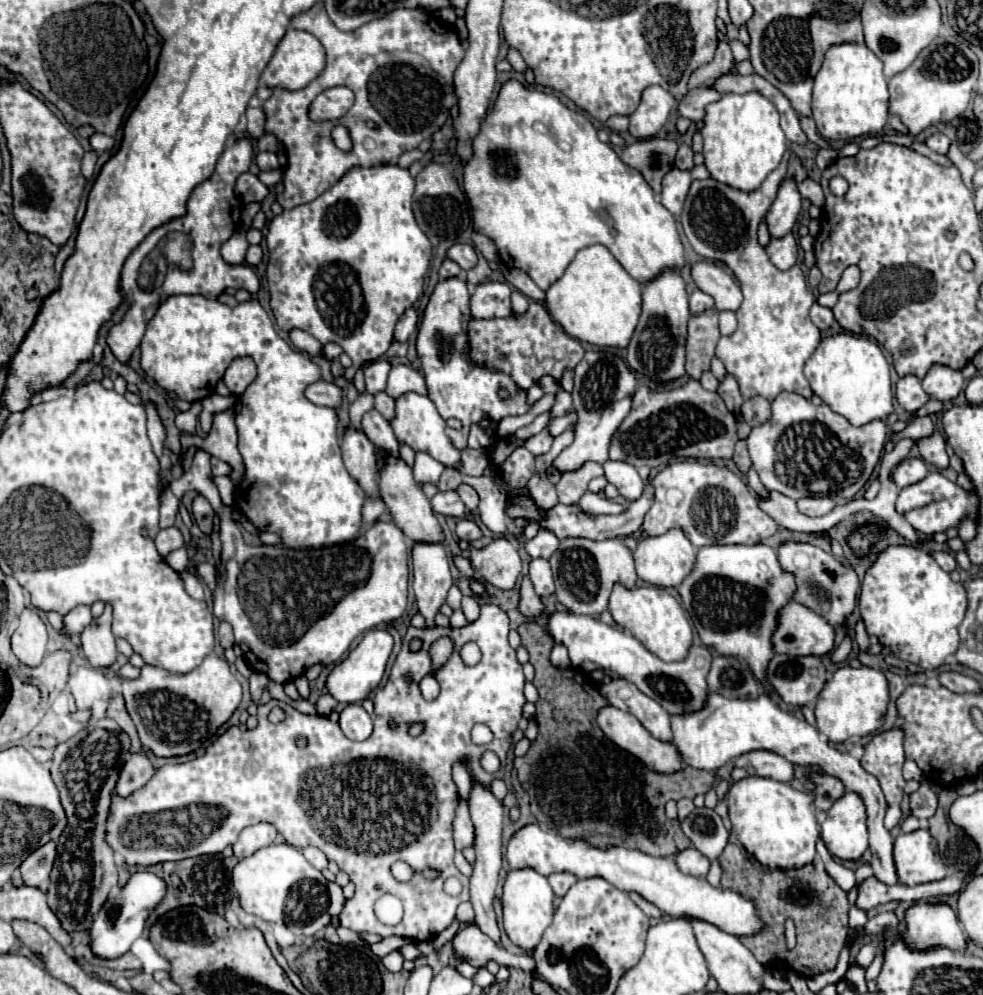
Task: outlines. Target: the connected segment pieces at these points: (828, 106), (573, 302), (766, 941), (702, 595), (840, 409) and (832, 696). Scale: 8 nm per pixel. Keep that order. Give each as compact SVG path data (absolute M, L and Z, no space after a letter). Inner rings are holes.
M841 43L829 47L823 67L815 77L811 109L819 135L829 141L847 141L881 133L889 117L889 89L883 63L867 45Z
M603 245L581 249L545 297L545 307L565 333L599 347L627 347L641 315L641 283Z
M733 843L725 847L719 861L723 869L721 887L733 887L743 895L753 895L753 899L757 899L757 907L761 907L761 915L769 919L769 935L741 939L745 947L753 951L759 963L765 963L765 967L769 967L769 959L773 959L773 955L781 951L781 955L785 955L785 965L795 969L801 977L813 977L823 971L835 969L847 937L849 901L847 893L825 873L823 867L819 869L811 863L801 869L767 871L753 857L741 853L741 849ZM787 917L791 917L797 927L797 947L793 951L787 951L785 947L783 923Z
M763 543L701 547L697 553L697 567L693 569L693 575L689 575L689 579L679 585L679 595L683 597L685 609L691 617L695 617L693 625L699 633L699 639L721 655L735 655L743 659L767 695L773 695L773 687L767 681L767 665L775 657L773 635L779 625L777 613L793 599L795 591L795 575L785 571L777 559L777 551Z
M837 333L821 339L815 353L805 363L805 377L811 383L813 393L819 395L833 411L849 419L855 427L873 419L887 419L893 411L889 363L879 345L869 337Z
M839 667L833 677L825 683L821 695L815 703L815 719L817 729L831 743L843 743L851 737L865 737L875 733L883 725L883 715L887 711L889 691L887 679L879 669L873 667Z

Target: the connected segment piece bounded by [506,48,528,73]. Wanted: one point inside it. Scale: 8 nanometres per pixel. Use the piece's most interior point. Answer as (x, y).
(517, 62)

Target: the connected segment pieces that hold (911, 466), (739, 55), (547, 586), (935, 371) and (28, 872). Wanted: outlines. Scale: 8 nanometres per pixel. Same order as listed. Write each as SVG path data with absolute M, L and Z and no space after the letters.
M907 457L907 459L903 459L903 461L893 469L891 479L893 479L893 483L895 483L899 489L903 489L903 487L907 487L907 485L913 485L913 483L921 481L925 475L927 475L927 465L925 465L925 461L923 461L923 459L911 459L911 457Z
M739 39L729 41L729 45L731 45L731 51L733 51L733 55L735 55L735 61L737 61L737 63L749 57L749 49L747 49L747 45L743 45Z
M539 557L539 559L533 559L529 563L529 579L533 581L535 585L535 591L537 595L541 597L549 597L555 593L555 585L553 585L553 573L551 573L551 567L549 567L549 561Z
M935 363L927 371L927 375L923 379L923 387L933 399L947 403L959 395L959 391L963 389L963 381L965 379L959 369L951 369L949 365Z
M49 841L47 845L43 845L37 851L33 851L21 863L21 873L23 873L25 885L31 885L31 887L43 887L45 885L45 881L49 879L49 873L53 869L55 853L57 853L55 851L55 843Z

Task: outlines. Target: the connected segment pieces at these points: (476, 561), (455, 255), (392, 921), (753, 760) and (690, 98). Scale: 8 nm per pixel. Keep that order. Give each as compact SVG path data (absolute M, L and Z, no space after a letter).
M505 537L493 539L483 549L471 549L469 559L477 575L499 589L513 589L521 573L521 559Z
M455 243L453 247L449 247L447 259L455 261L465 271L477 265L477 253L475 253L473 245L469 245L469 243Z
M383 895L375 903L375 915L385 925L397 925L403 917L403 905L395 895Z
M751 751L749 755L741 755L735 759L735 767L743 767L749 775L771 777L777 781L789 783L795 779L793 763L789 763L781 755L773 755L771 751Z
M697 87L693 91L689 91L677 109L677 117L687 117L691 121L701 121L705 115L705 105L717 101L721 97L721 93L713 91L711 87Z

